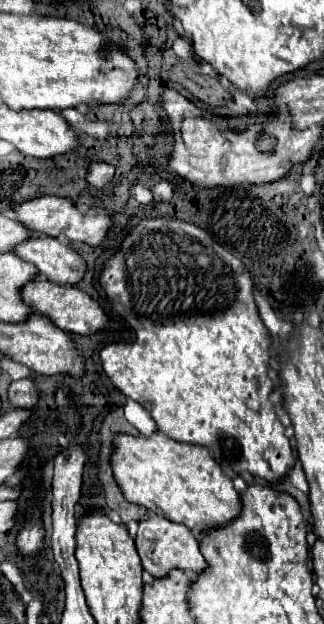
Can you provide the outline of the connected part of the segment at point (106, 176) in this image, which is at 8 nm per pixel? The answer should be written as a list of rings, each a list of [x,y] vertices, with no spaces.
[[[92,163],[88,171],[88,183],[96,189],[104,189],[114,177],[114,167],[106,163]]]

